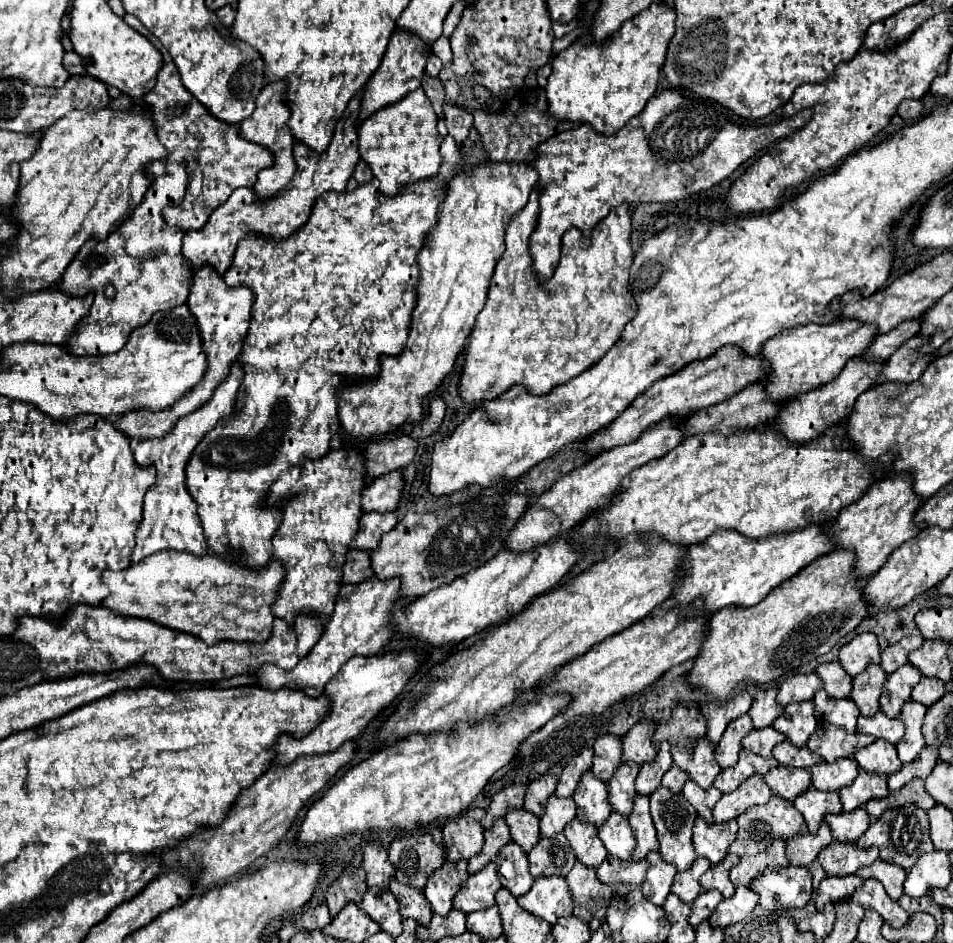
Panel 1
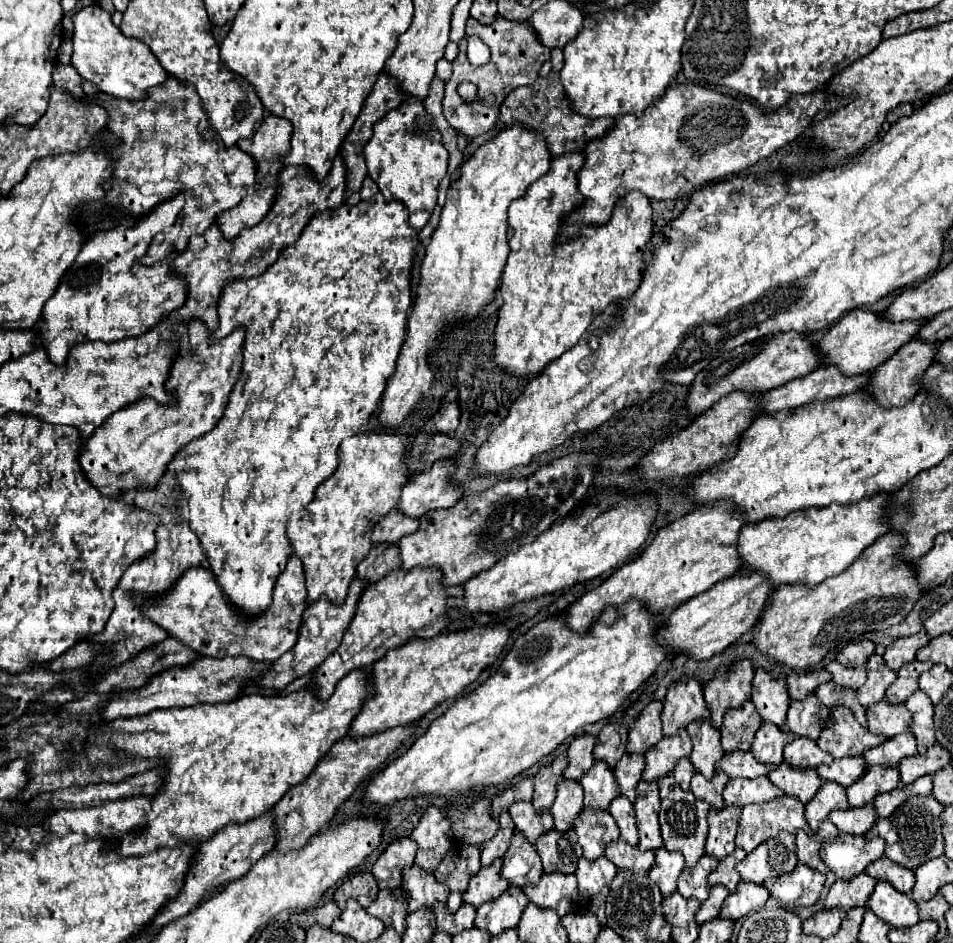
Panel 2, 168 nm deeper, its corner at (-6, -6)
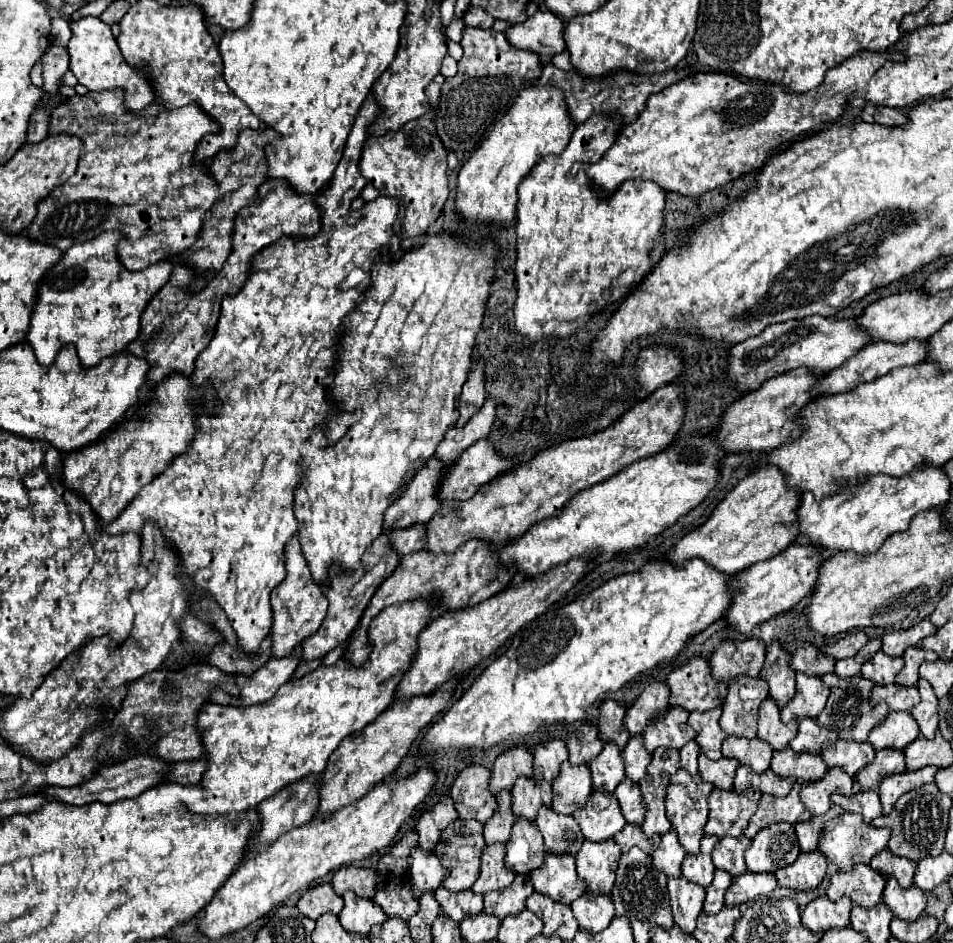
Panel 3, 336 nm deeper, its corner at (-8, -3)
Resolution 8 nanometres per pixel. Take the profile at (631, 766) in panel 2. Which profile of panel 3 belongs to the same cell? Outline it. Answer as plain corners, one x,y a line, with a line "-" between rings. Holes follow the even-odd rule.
632,735
628,745
622,751
624,765
626,765
626,777
632,781
640,781
646,775
646,767
652,759
652,755
646,751
642,735

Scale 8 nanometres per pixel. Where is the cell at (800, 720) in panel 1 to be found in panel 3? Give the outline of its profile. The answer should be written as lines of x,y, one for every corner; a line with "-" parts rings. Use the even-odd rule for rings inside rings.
798,673
796,695
782,709
782,721
788,723
790,719
806,719
806,717
816,719
816,715
824,709
828,695
830,695
830,689
822,683
818,675
810,677
810,675

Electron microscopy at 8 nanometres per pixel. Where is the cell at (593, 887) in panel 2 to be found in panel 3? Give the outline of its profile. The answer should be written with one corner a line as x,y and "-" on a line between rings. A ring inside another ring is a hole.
606,839
606,841
584,841
580,851
576,853
576,871
578,875
586,881
586,889
590,891
602,891
602,893
610,893
612,885
614,885
614,877
616,877
616,867
618,867
618,845
614,839

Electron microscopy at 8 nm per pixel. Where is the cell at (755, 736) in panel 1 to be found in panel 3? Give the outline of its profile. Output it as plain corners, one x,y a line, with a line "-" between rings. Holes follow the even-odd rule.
766,697
758,711
758,737
772,745
772,749
784,749
790,739
794,739
798,733
798,721
782,723
780,721
780,709
772,701
772,697

